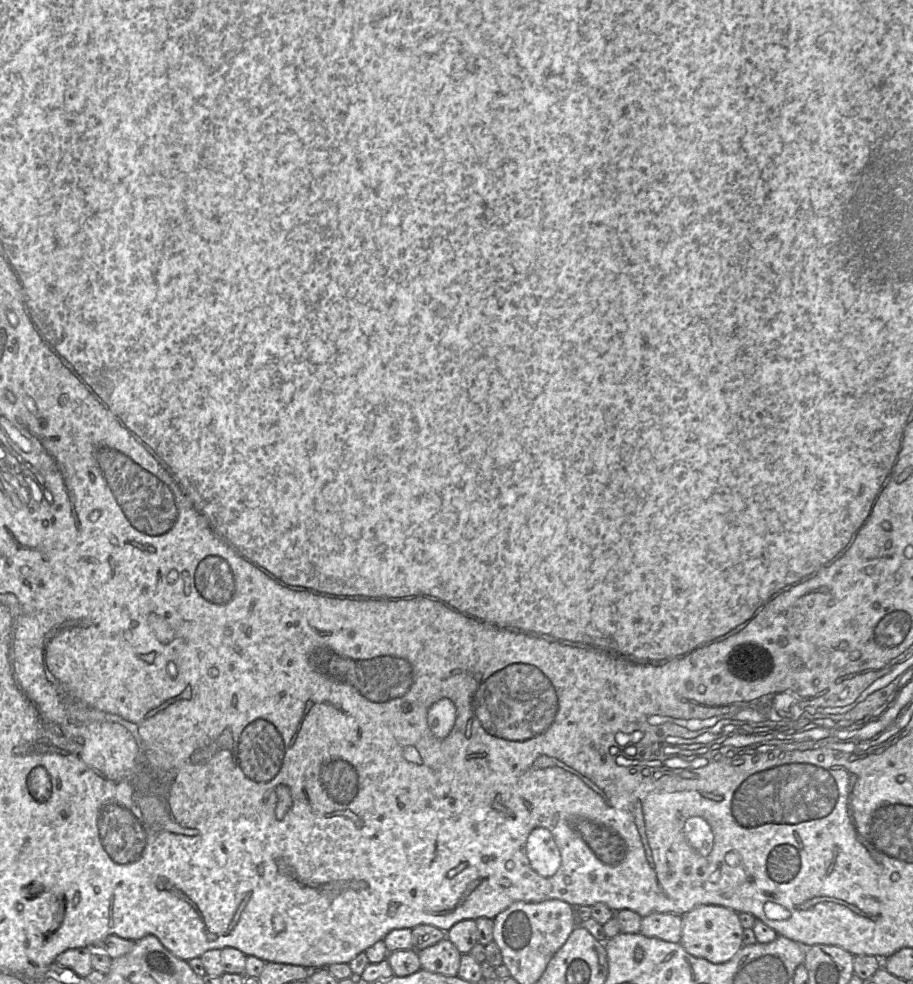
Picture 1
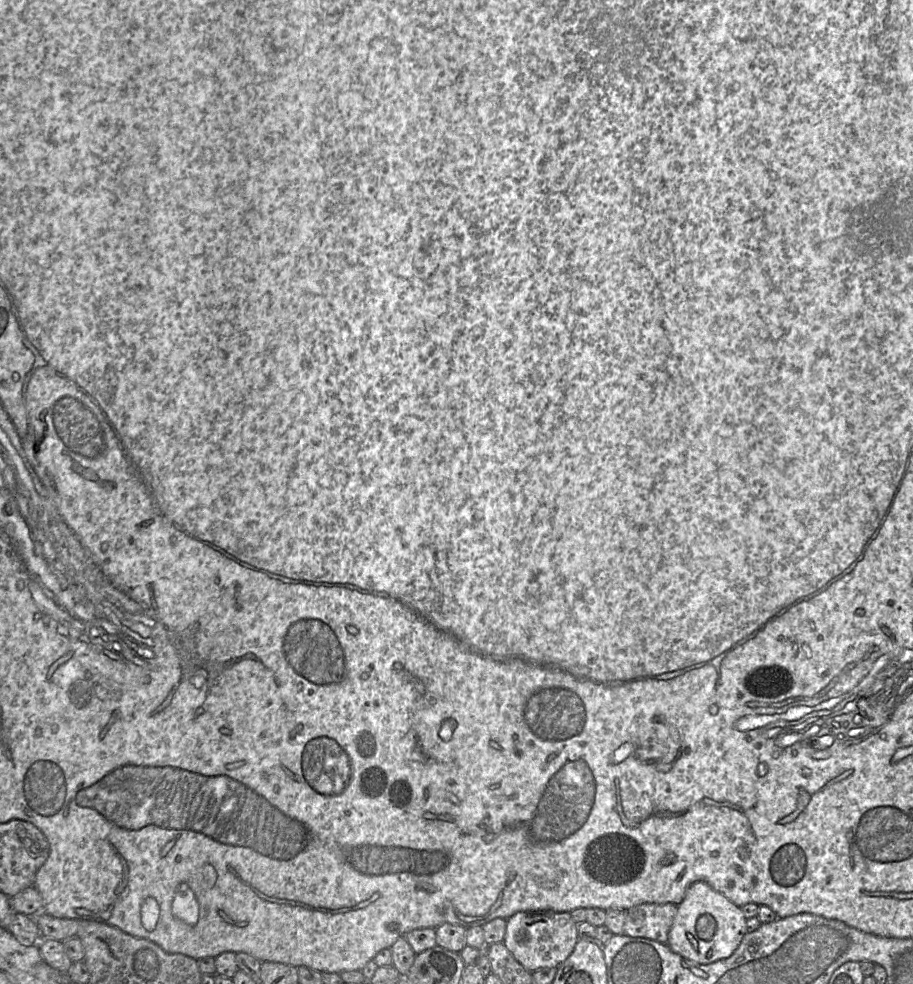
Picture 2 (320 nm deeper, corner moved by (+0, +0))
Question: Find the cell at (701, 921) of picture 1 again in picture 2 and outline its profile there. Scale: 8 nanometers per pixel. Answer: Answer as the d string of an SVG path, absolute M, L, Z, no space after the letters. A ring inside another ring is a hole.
M706 882L693 883L686 891L669 931L668 946L680 956L699 964L730 957L747 933L746 917L740 907Z

